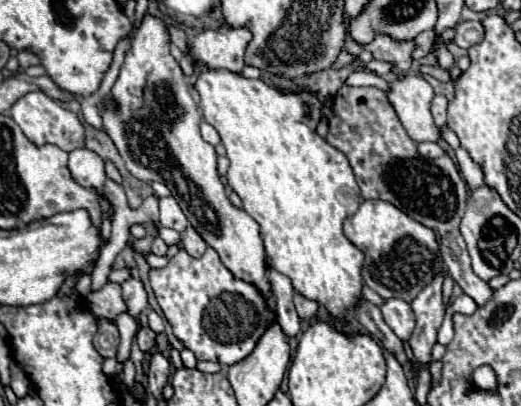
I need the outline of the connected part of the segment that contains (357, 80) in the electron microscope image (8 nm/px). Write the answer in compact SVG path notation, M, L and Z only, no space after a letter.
M355 70L349 74L349 78L345 80L347 86L377 86L381 90L387 90L387 82L377 76L375 72L367 72L367 70Z

